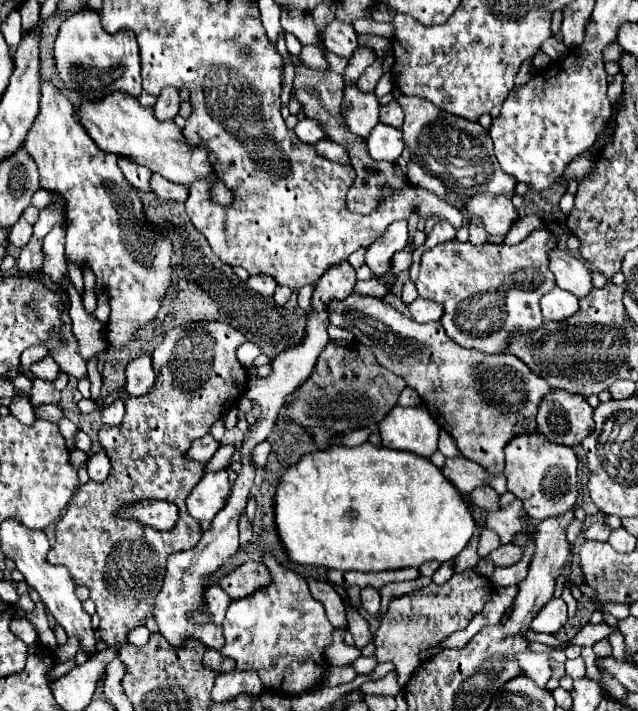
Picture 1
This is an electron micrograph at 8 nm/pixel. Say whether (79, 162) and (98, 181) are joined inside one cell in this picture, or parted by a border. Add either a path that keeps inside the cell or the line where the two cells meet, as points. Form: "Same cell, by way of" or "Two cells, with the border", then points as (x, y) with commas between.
Same cell, by way of (89, 171)

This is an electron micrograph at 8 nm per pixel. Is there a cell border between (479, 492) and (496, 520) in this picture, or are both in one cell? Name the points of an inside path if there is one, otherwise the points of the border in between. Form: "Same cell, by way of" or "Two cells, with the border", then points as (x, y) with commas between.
Two cells, with the border (469, 502), (472, 502), (476, 507), (479, 507), (481, 510), (484, 510), (485, 512), (497, 511), (501, 508)

